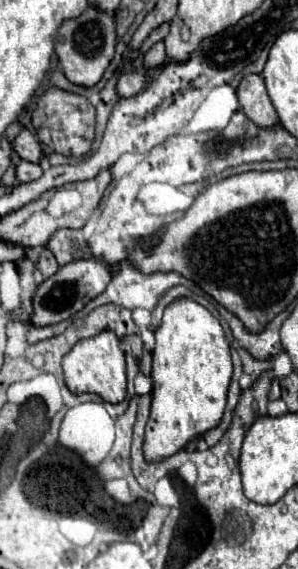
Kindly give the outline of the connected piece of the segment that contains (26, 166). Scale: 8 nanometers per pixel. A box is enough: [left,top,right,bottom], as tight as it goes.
[17,160,43,182]

